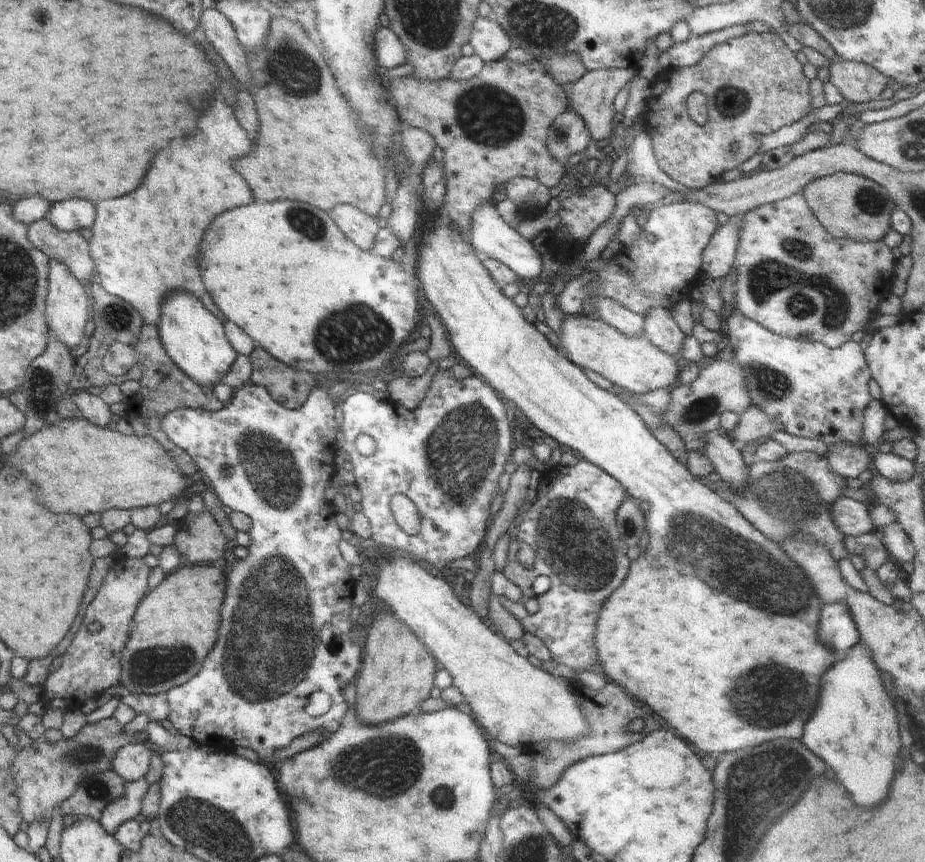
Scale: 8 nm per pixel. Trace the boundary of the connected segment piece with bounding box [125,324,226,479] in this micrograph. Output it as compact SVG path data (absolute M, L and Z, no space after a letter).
M146 324L142 330L141 341L138 344L134 344L133 348L134 358L142 366L142 378L139 380L140 389L126 401L125 419L128 424L132 424L133 430L138 436L148 435L152 438L157 438L158 444L164 447L166 454L178 464L180 472L189 479L194 478L198 472L197 464L187 452L171 444L168 438L159 435L160 420L166 416L167 412L172 412L173 410L198 409L202 411L217 411L224 407L226 403L220 402L214 396L214 392L212 392L214 384L200 386L194 380L190 380L178 368L178 365L166 354L160 342L157 326Z

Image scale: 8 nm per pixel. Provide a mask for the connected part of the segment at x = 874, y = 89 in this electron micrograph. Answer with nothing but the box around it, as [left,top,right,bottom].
[829,60,888,102]

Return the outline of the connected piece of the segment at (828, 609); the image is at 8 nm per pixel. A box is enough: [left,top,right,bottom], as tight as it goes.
[820,602,859,658]

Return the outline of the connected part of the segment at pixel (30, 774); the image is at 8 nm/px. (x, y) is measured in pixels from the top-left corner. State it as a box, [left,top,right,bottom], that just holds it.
[12,716,143,822]

